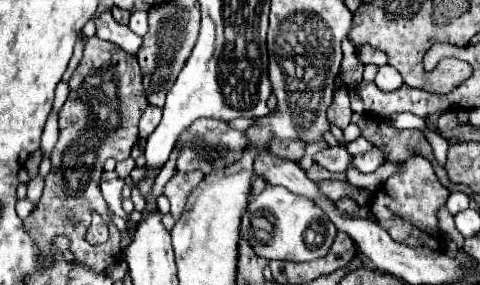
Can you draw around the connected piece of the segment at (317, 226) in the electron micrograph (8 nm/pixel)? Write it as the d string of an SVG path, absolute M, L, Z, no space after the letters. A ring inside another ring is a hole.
M268 185L255 200L249 202L247 210L243 212L241 218L241 236L249 240L253 250L267 258L267 260L289 260L289 262L311 262L317 258L323 258L333 240L335 240L335 226L323 212L323 208L315 206L309 198L291 194L283 186ZM315 230L323 234L323 244L321 248L307 248L305 244L305 232Z

